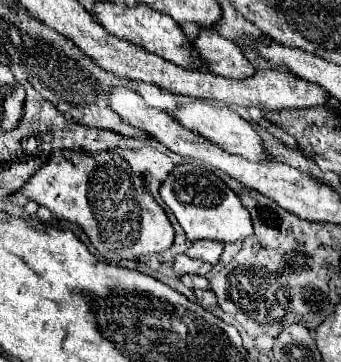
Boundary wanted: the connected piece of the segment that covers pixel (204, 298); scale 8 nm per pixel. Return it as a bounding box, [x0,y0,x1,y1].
[194,290,216,308]

